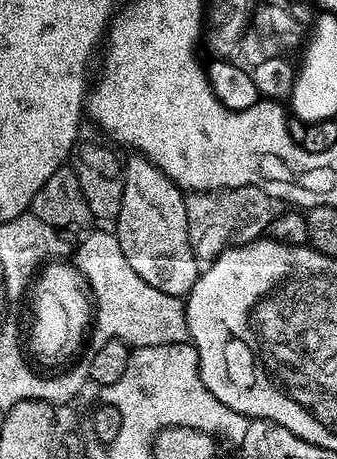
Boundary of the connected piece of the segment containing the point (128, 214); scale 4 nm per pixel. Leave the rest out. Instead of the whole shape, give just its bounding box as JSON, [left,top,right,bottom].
[115,157,199,298]

